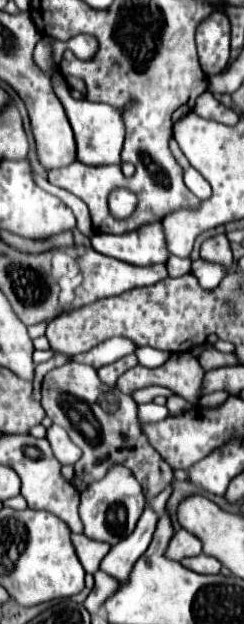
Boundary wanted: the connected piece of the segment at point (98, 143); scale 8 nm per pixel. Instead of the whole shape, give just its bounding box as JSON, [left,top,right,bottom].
[52,73,124,165]

